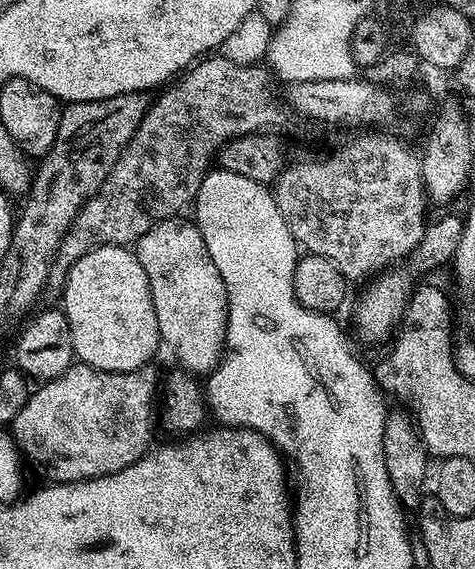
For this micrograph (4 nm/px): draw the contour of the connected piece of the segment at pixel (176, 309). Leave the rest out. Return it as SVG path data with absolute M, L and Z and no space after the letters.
M175 217L155 224L135 242L134 252L150 281L161 342L176 354L185 372L206 375L219 364L224 349L228 296L200 229L184 219Z

